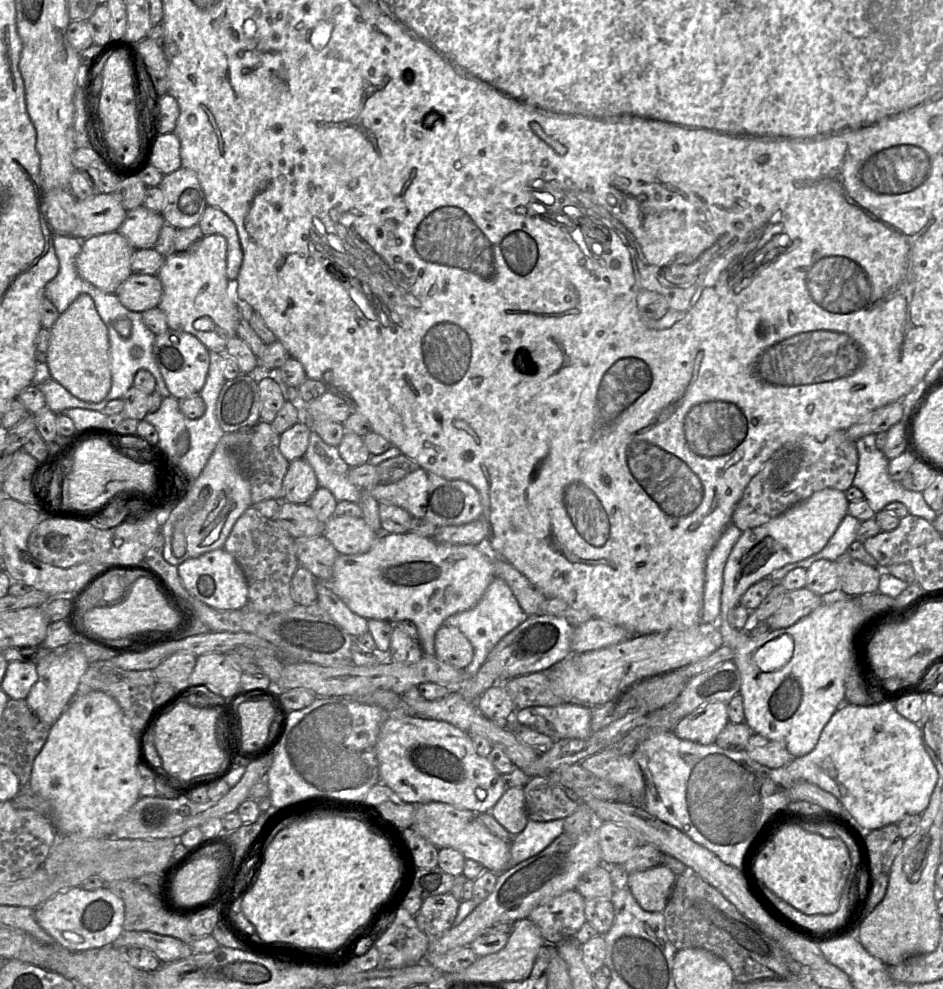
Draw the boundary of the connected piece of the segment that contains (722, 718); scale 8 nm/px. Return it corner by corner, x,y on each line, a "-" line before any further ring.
713,702
700,706
685,716
672,732
680,739
711,745
728,723
727,703

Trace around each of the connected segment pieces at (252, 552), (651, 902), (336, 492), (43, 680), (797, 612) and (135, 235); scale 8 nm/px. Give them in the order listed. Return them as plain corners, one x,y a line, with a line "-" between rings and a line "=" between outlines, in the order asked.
250,506
236,521
224,547
242,568
248,583
248,600
254,611
262,614
284,612
296,603
291,596
291,580
300,566
295,538
276,521
261,515
=
665,865
626,875
626,886
647,912
663,912
672,893
676,874
=
311,431
302,458
314,469
319,487
328,489
337,501
359,504
360,489
349,481
350,466
341,458
337,446
325,443
315,431
=
61,646
54,650
44,647
39,651
36,664
38,681
25,699
33,713
46,725
53,726
70,704
89,662
78,647
=
806,587
787,591
779,608
765,622
770,630
787,628
824,603
824,598
=
139,206
127,212
119,228
135,249
154,248
162,227
166,224
162,213

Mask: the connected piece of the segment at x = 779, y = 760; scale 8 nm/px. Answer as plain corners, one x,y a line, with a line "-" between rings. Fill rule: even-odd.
758,734
750,737
745,751
751,759
771,769
780,768
795,759
784,743
769,740

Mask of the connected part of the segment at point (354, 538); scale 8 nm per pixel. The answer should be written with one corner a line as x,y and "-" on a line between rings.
333,515
325,524
323,535
339,554
356,555
367,552
377,539
363,517

